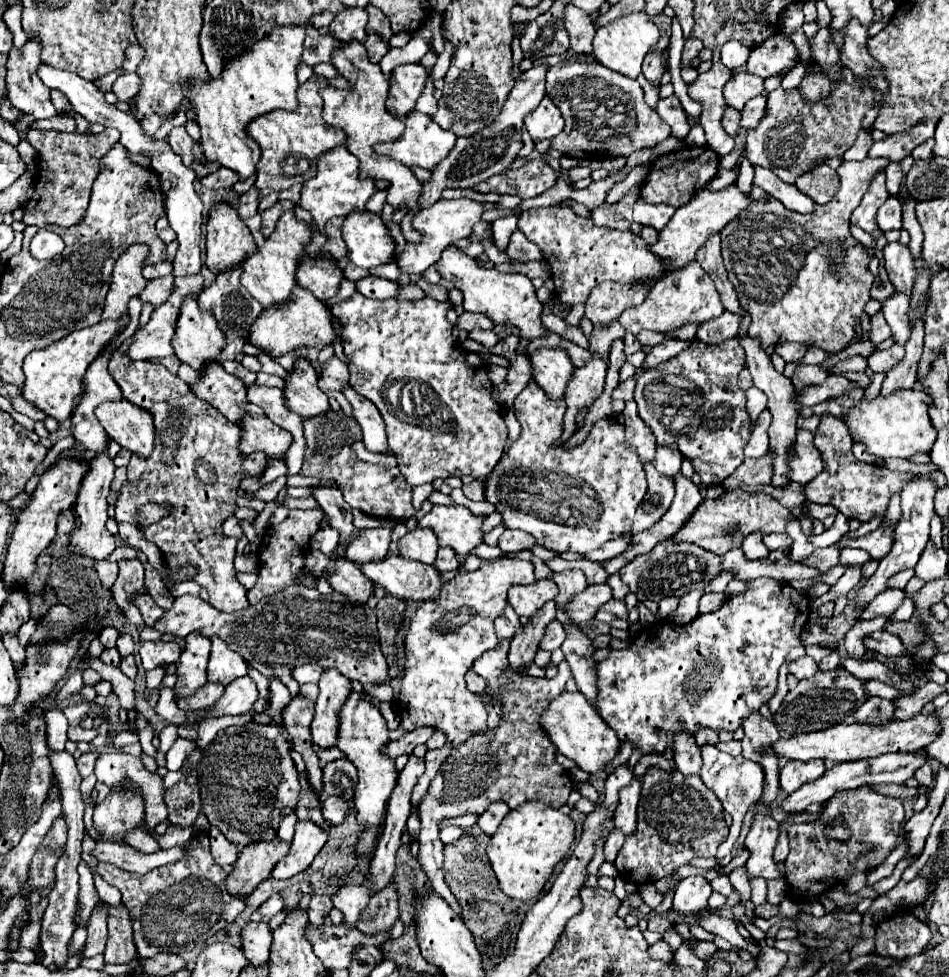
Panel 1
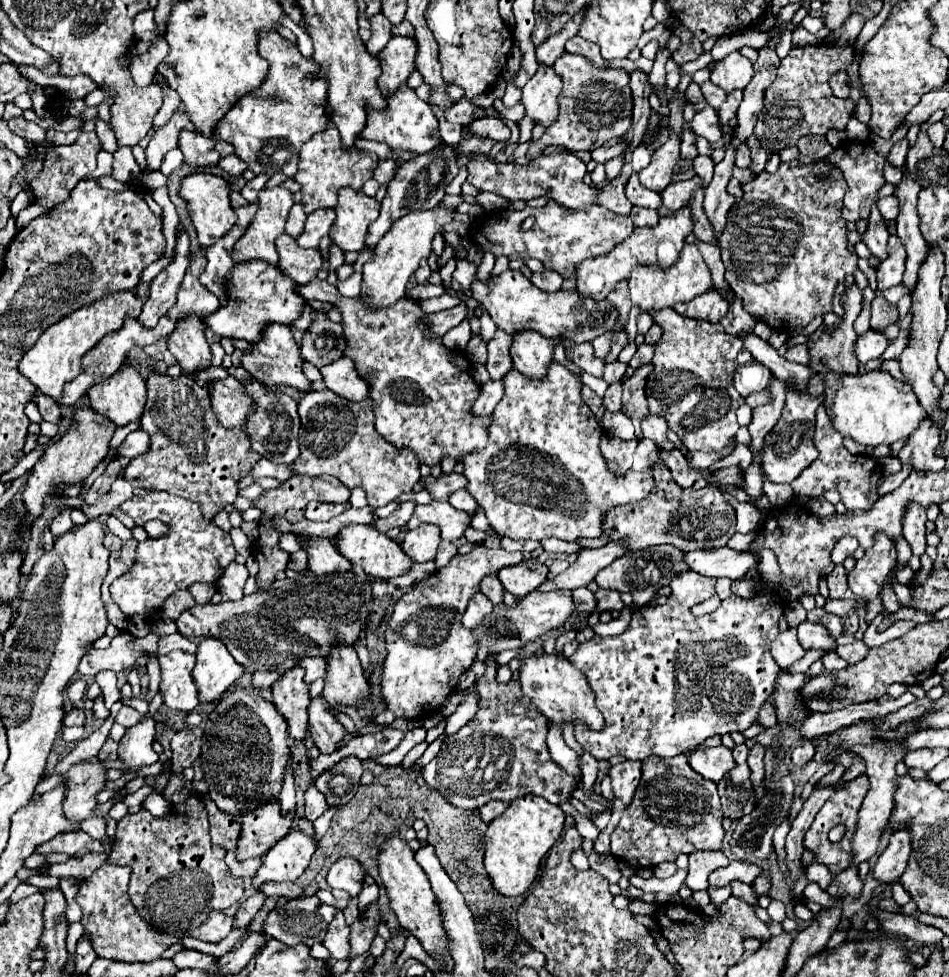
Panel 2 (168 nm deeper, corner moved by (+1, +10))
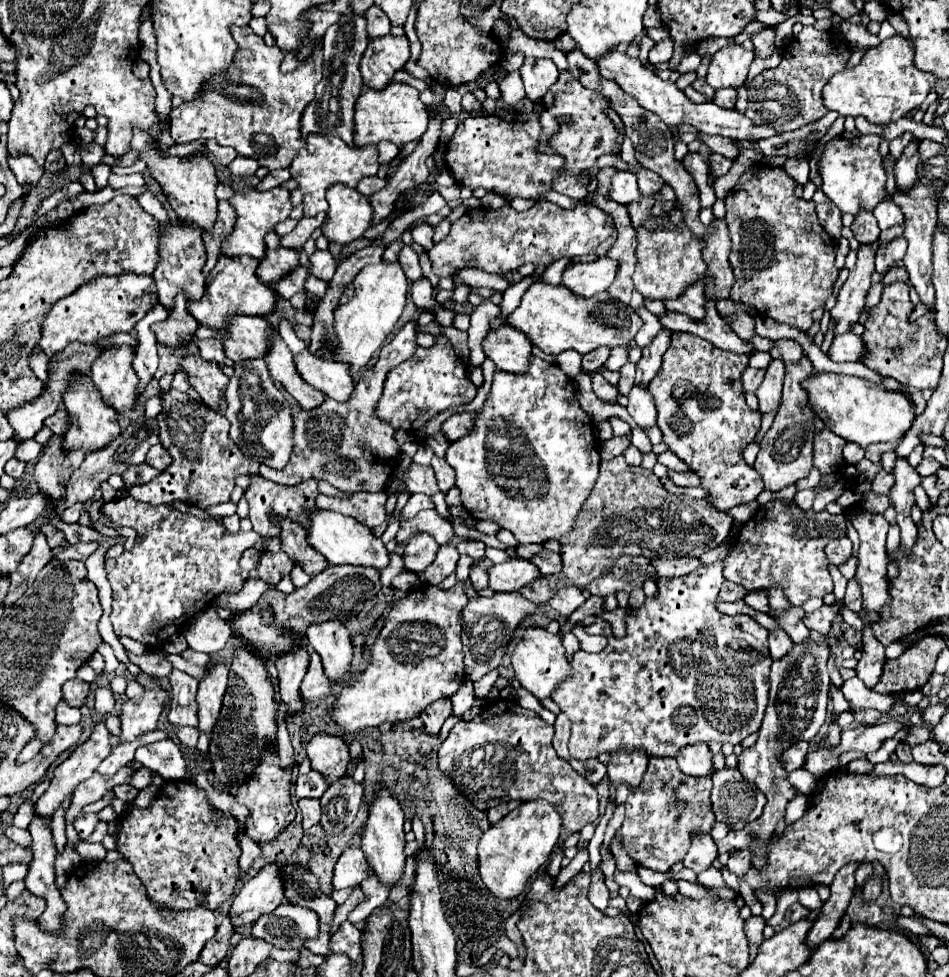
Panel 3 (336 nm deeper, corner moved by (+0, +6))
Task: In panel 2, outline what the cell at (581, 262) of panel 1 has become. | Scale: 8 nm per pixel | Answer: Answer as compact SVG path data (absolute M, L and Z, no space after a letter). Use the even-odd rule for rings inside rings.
M553 200L543 206L543 208L525 208L525 210L513 210L507 212L503 210L501 214L489 214L485 218L479 216L473 220L469 236L475 244L481 246L483 252L493 252L495 256L507 256L507 258L537 258L541 260L547 270L555 270L563 280L575 278L575 268L579 262L595 258L595 256L605 256L621 244L631 232L633 232L633 220L629 216L619 216L603 206L587 206L585 210L571 210L563 208L561 204L555 204ZM533 216L535 226L527 232L521 230L521 222Z

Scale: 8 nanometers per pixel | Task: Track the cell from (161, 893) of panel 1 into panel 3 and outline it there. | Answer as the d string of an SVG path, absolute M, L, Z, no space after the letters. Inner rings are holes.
M172 780L164 782L158 790L158 796L152 800L148 808L132 806L130 812L122 816L120 830L116 834L116 850L124 854L124 858L134 866L134 872L146 886L148 896L162 908L186 910L204 904L210 910L216 910L224 900L228 900L238 882L238 858L240 846L236 840L238 820L230 812L216 810L208 798L204 788L198 788L190 780ZM212 812L220 812L220 818L214 818Z

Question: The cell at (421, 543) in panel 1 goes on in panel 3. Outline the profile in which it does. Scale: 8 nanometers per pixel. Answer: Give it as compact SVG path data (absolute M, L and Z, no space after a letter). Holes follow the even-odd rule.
M420 532L420 534L412 536L404 546L404 556L402 556L404 558L404 566L410 572L420 574L426 566L432 564L432 560L436 558L436 552L438 552L436 540L430 534Z

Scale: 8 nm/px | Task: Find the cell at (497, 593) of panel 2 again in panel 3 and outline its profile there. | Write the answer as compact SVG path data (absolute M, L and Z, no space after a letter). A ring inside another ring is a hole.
M480 560L480 562L476 562L474 566L472 566L472 572L470 572L470 582L472 582L472 586L476 588L476 590L482 590L482 588L486 588L488 586L488 574L486 574L486 570L492 566L492 562L490 560Z

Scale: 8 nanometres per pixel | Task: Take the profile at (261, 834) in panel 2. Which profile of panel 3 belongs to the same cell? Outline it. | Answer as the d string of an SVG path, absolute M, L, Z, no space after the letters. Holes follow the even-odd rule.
M266 748L260 754L260 764L256 766L256 772L236 788L236 798L240 804L244 804L250 810L250 816L246 820L246 834L254 842L270 842L274 840L292 820L294 820L294 806L290 802L290 786L292 786L292 772L290 768L280 768L280 756L278 748Z

